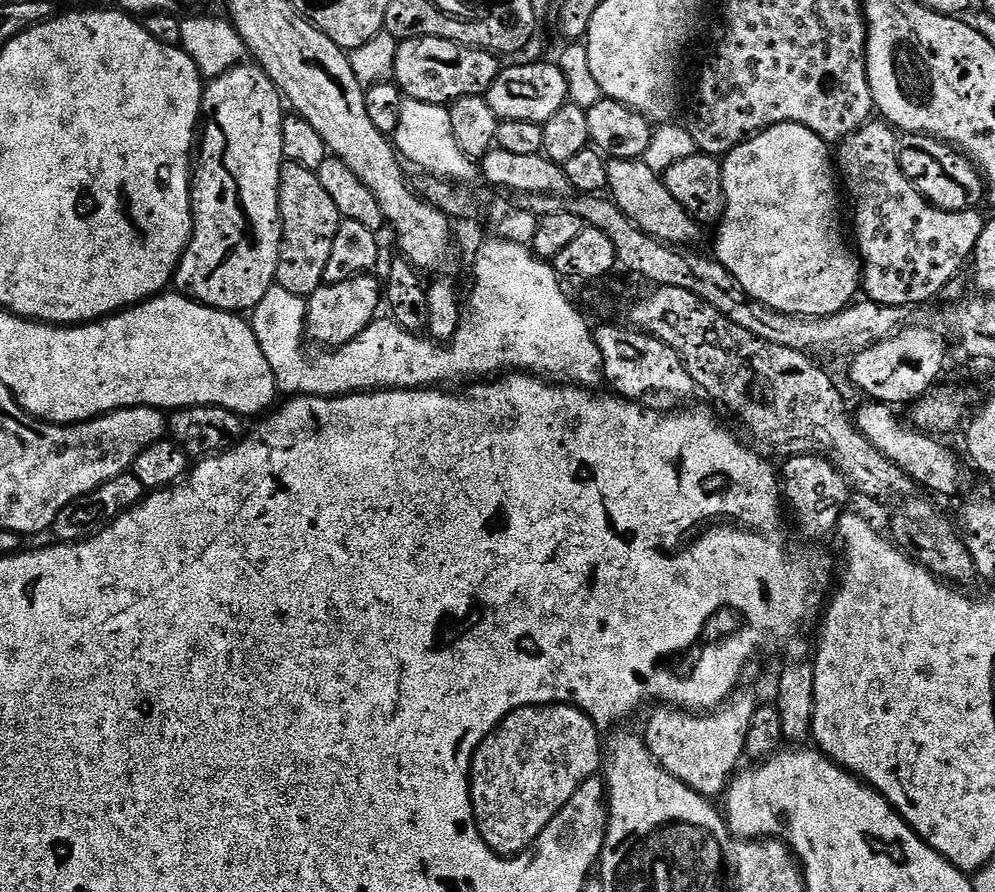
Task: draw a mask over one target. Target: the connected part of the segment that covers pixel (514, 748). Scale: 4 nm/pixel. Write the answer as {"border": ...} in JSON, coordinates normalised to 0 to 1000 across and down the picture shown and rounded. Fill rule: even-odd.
{"border":[[[547,789],[519,794],[482,833],[471,879],[478,925],[494,955],[514,962],[544,937],[581,883],[604,864],[603,825],[599,811],[583,794]]]}

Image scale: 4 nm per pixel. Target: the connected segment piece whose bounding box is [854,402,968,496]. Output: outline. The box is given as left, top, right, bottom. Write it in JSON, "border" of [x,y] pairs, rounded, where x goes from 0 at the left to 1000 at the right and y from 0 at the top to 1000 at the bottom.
{"border":[[[868,451],[861,462],[859,459],[858,474],[881,504],[890,509],[890,513],[894,513],[894,518],[898,518],[898,522],[908,527],[926,548],[934,547],[929,549],[942,552],[945,556],[957,556],[964,547],[971,546],[973,529],[969,526],[970,517],[965,517],[951,499],[944,498],[940,488],[924,482],[916,474],[908,475],[901,462],[904,461],[894,453]]]}

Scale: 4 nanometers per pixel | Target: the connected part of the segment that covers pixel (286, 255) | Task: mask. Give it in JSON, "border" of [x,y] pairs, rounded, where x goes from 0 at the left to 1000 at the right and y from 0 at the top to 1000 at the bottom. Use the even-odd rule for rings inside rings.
{"border":[[[291,183],[282,188],[281,248],[285,250],[285,266],[281,272],[277,318],[283,325],[291,325],[291,330],[315,332],[326,317],[328,294],[332,294],[332,280],[336,280],[336,267],[344,250],[340,231],[336,231],[315,189]]]}

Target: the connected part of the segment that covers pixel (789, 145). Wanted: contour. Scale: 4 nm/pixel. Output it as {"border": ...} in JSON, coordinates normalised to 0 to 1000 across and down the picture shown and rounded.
{"border":[[[783,139],[772,143],[769,148],[762,149],[754,157],[746,160],[731,175],[727,176],[728,186],[728,246],[724,248],[720,260],[719,290],[723,291],[742,316],[746,316],[746,325],[754,330],[762,339],[774,343],[778,348],[786,348],[790,352],[802,352],[803,354],[837,354],[847,345],[853,344],[861,335],[866,323],[866,293],[858,281],[857,275],[848,266],[848,251],[844,248],[844,215],[842,210],[842,188],[838,183],[838,175],[832,172],[833,158],[827,157],[818,146],[814,146],[805,139]]]}

